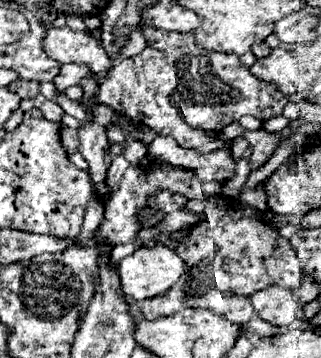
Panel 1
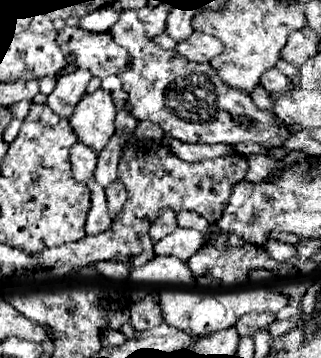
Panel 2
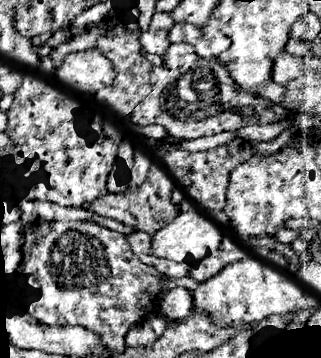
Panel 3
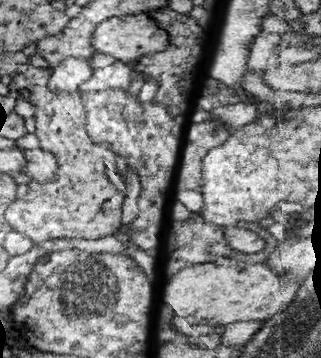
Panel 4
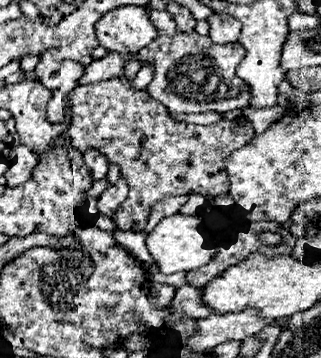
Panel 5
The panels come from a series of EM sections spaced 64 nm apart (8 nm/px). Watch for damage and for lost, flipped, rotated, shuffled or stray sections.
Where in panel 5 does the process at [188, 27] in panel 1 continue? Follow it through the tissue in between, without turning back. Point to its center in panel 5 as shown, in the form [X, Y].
[224, 28]

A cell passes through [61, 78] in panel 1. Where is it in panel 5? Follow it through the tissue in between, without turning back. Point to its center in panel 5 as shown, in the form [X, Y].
[67, 75]

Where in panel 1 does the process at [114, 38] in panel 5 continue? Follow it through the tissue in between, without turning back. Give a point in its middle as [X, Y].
[64, 45]

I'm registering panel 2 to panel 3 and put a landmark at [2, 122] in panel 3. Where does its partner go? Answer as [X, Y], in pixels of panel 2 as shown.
[6, 153]

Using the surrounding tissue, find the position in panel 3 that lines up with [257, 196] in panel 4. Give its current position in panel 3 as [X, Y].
[282, 211]

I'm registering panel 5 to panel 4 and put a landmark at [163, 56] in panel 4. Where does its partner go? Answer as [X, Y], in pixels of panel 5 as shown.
[146, 50]

